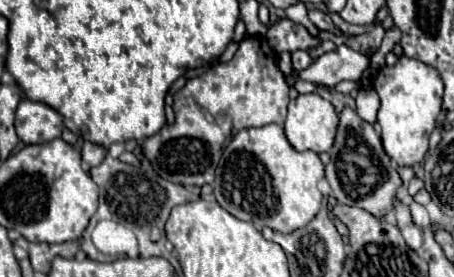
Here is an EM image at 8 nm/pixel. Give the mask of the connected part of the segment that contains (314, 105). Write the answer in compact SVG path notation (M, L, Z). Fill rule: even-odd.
M317 92L297 96L289 102L285 136L295 150L313 150L317 154L331 150L339 116L335 106Z

